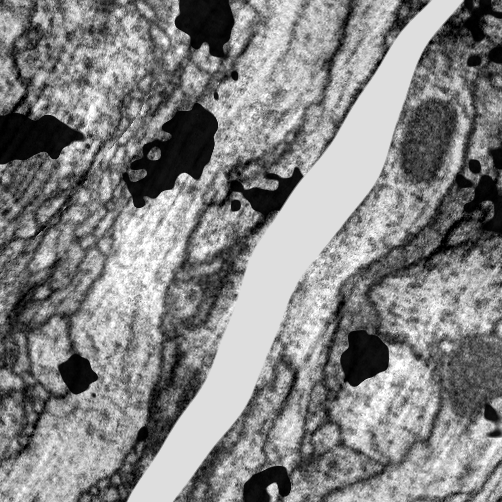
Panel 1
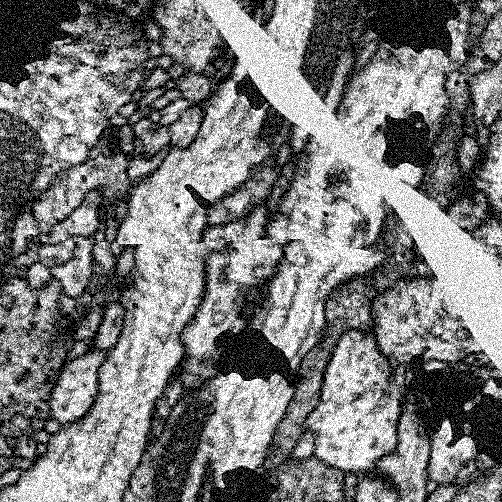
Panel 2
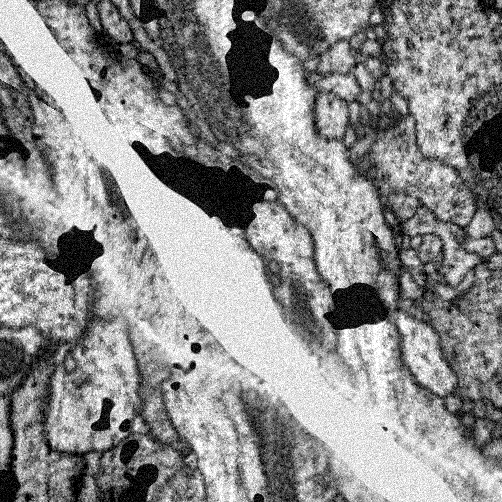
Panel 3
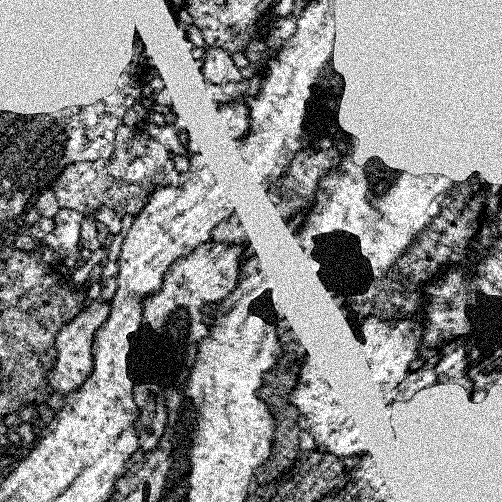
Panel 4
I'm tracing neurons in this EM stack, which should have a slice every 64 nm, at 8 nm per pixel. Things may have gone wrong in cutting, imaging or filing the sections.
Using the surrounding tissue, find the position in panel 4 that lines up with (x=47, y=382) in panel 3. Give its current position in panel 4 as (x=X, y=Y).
(x=435, y=380)

